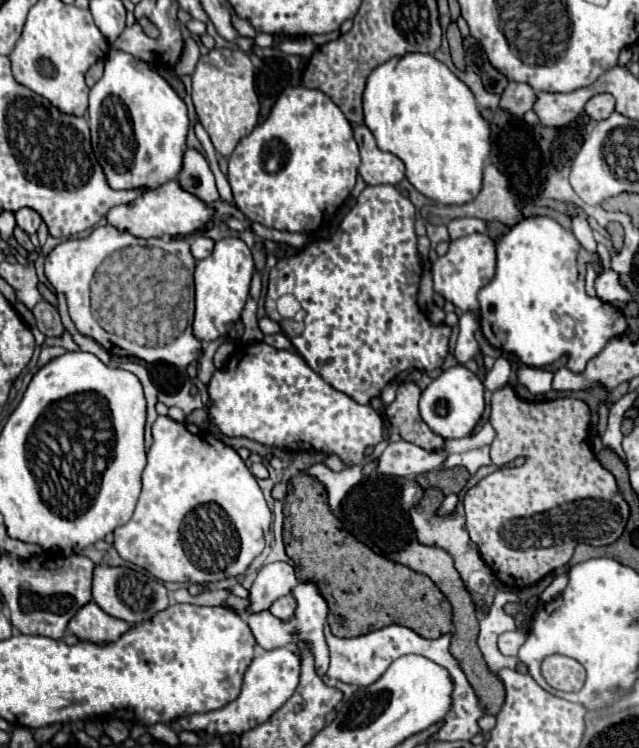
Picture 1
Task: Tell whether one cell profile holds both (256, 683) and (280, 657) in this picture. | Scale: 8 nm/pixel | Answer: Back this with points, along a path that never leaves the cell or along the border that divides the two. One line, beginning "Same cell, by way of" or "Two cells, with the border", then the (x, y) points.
Same cell, by way of (263, 684), (268, 665)

